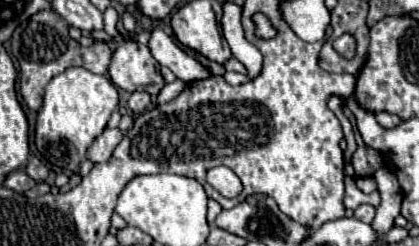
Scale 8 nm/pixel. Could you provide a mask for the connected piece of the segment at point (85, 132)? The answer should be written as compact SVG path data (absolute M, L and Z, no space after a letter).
M67 68L57 74L45 88L45 102L37 114L35 146L39 154L53 166L79 172L87 148L105 130L111 112L117 108L117 88L107 76L91 74L83 68Z

